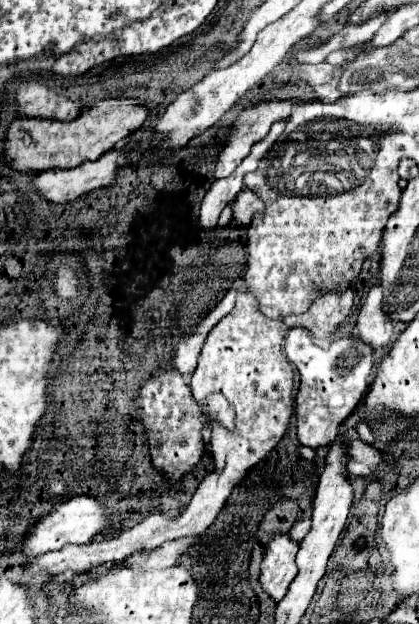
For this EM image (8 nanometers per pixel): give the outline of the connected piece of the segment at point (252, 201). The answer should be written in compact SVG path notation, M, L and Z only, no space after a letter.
M246 188L238 194L232 210L234 210L234 220L238 220L242 226L250 226L250 220L254 218L254 214L264 212L264 202L262 198L258 198L256 192L250 192Z

